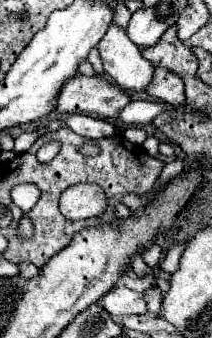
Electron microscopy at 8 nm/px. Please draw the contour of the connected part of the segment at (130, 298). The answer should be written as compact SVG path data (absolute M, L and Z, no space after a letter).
M126 286L112 288L102 300L102 308L110 312L112 316L124 316L124 314L146 314L146 300L142 292L134 292Z

